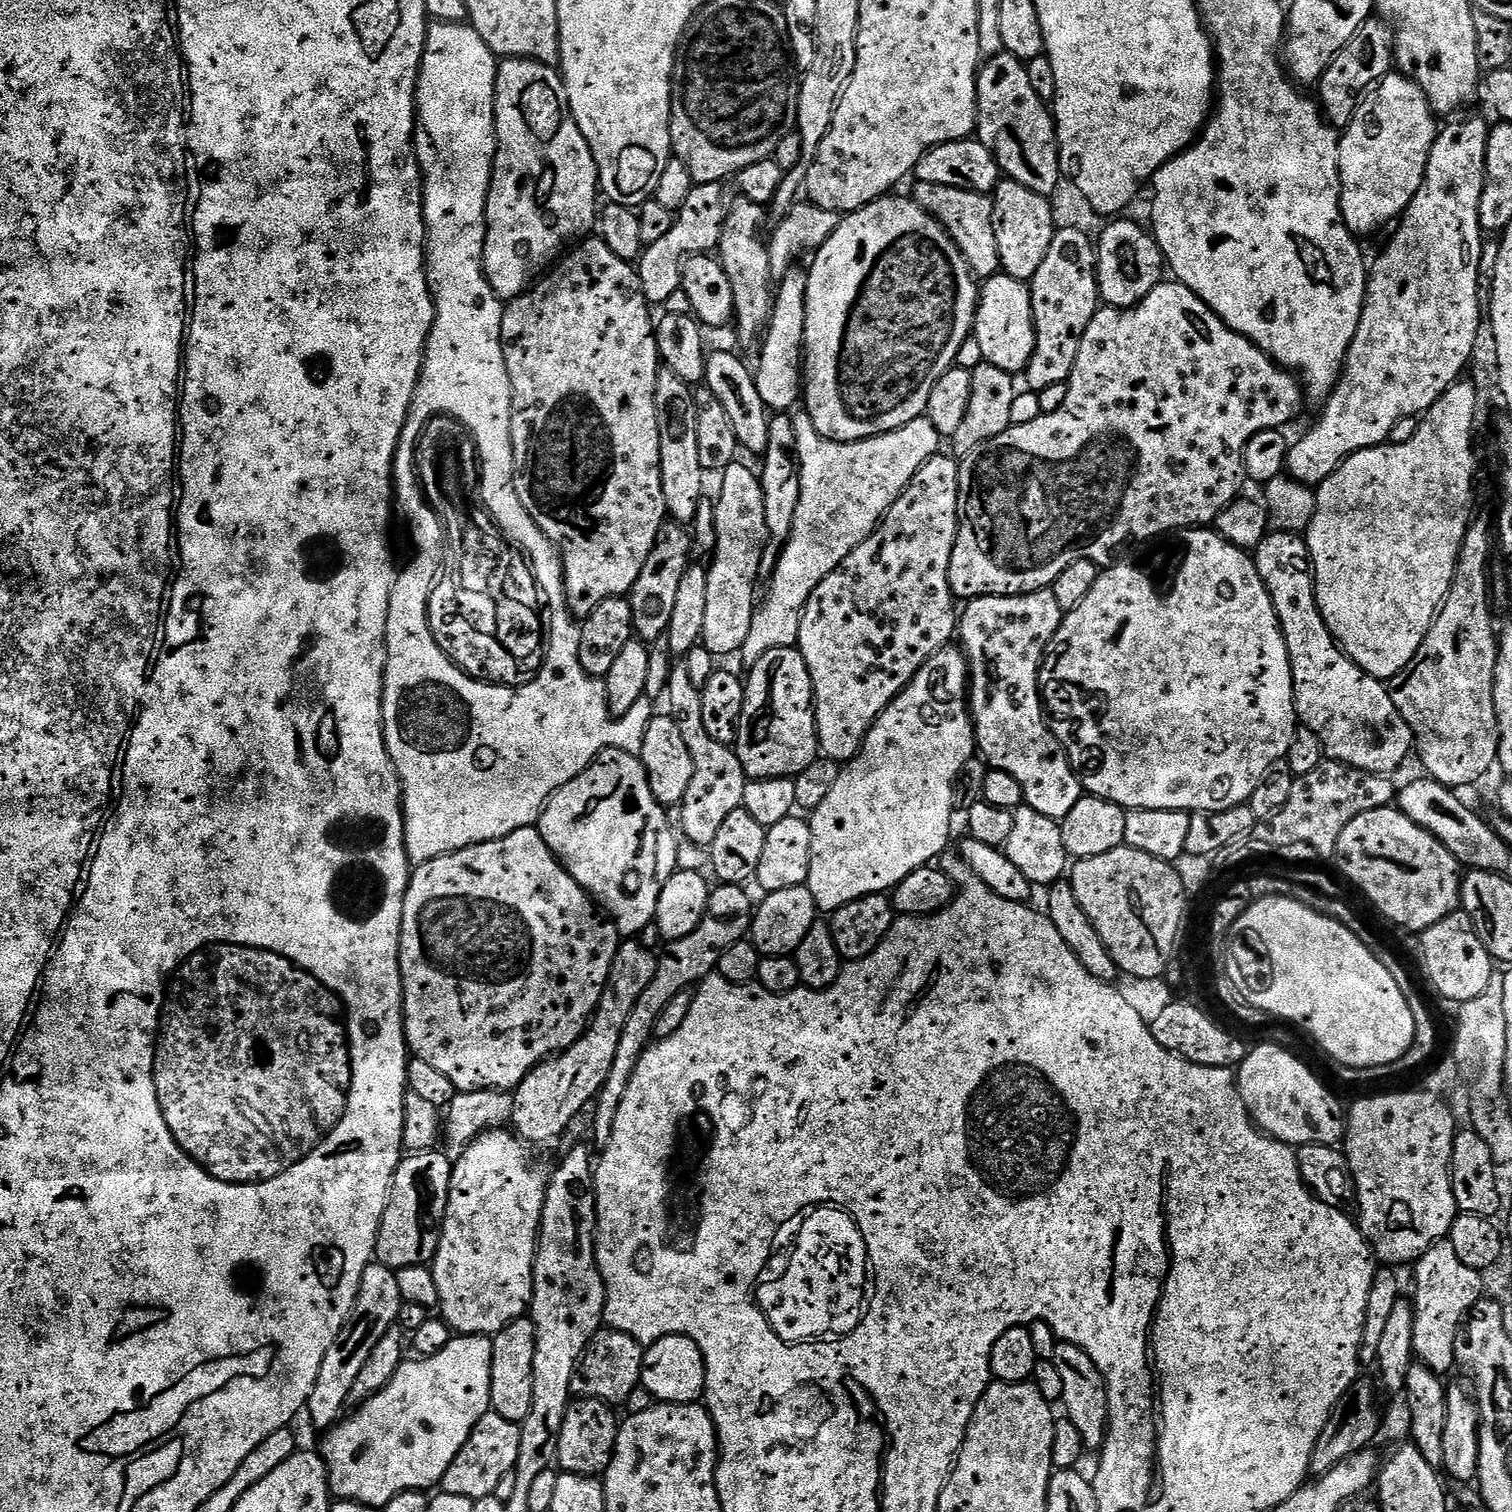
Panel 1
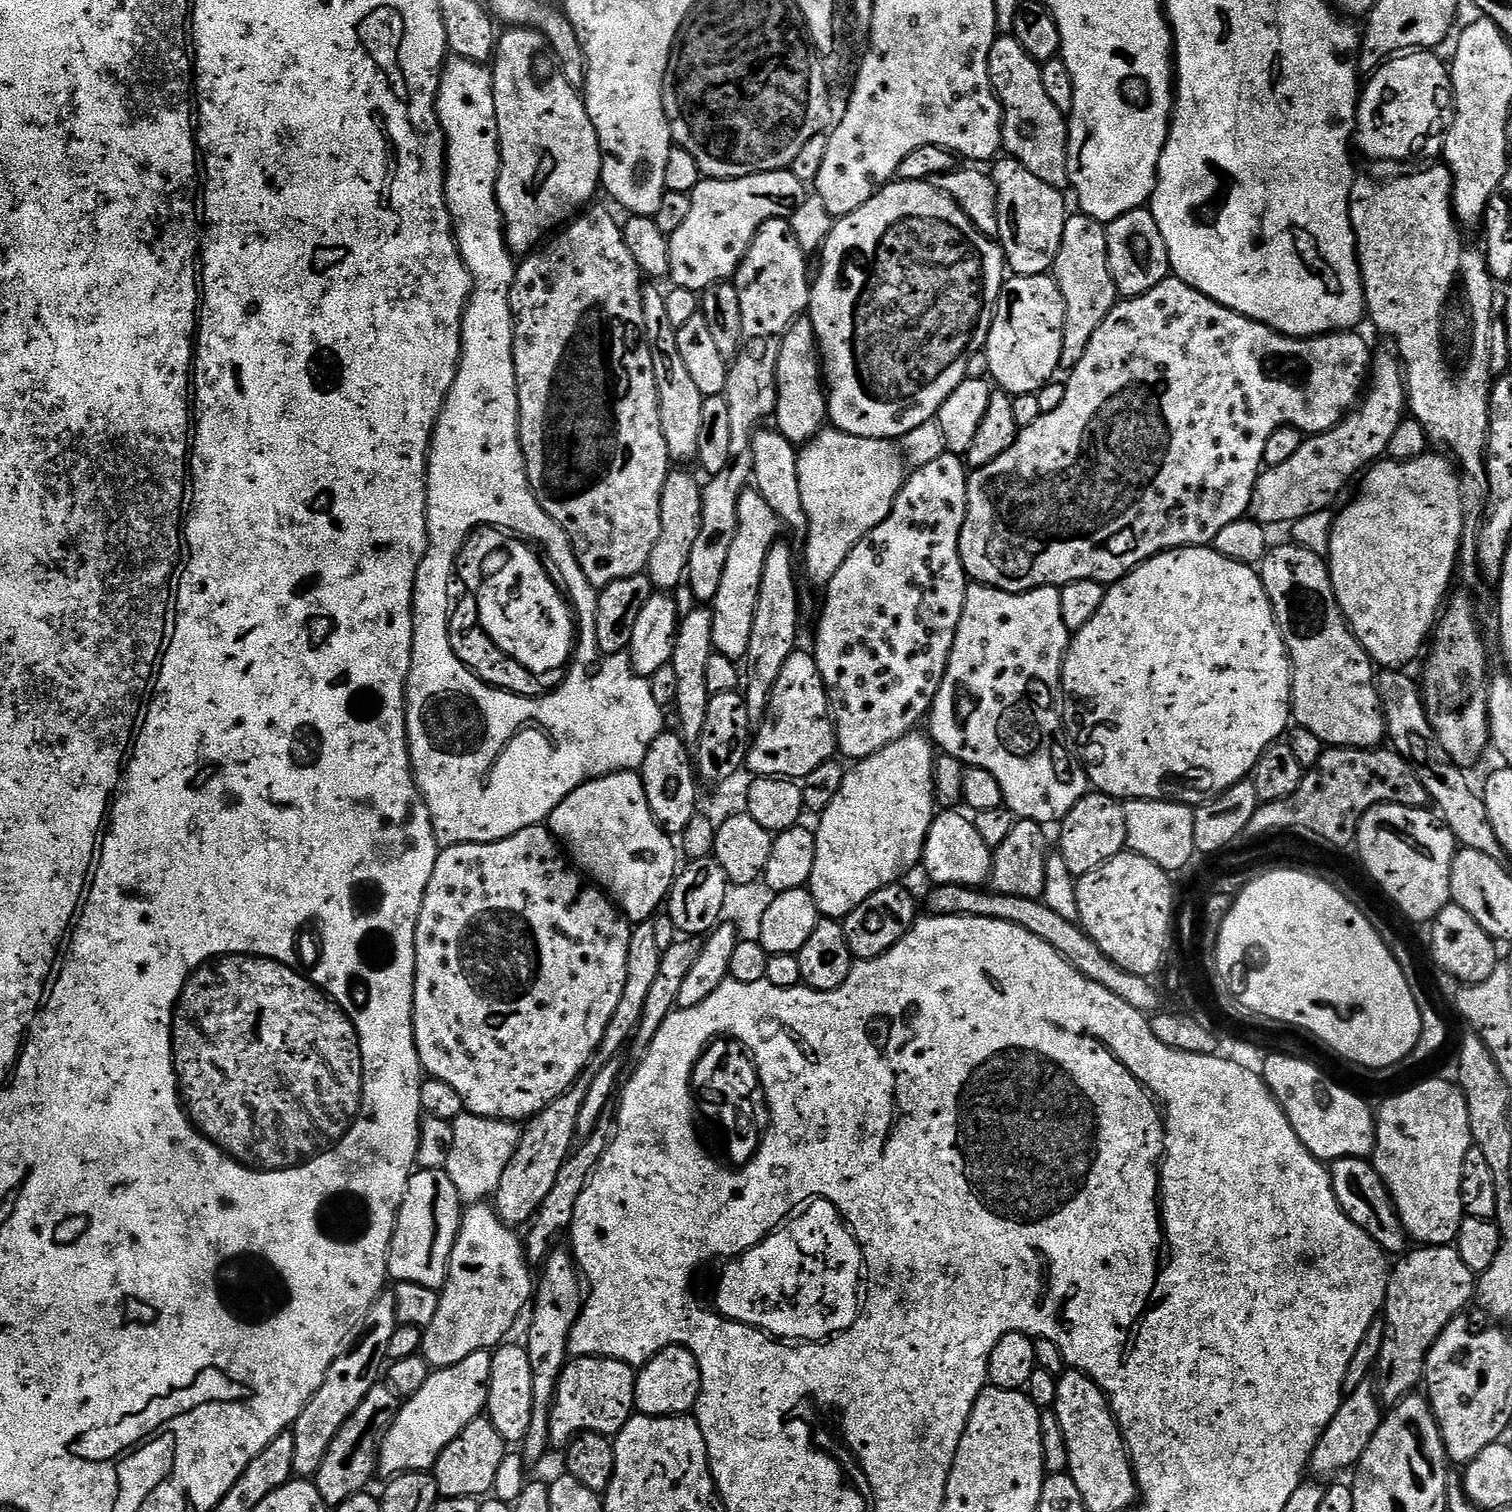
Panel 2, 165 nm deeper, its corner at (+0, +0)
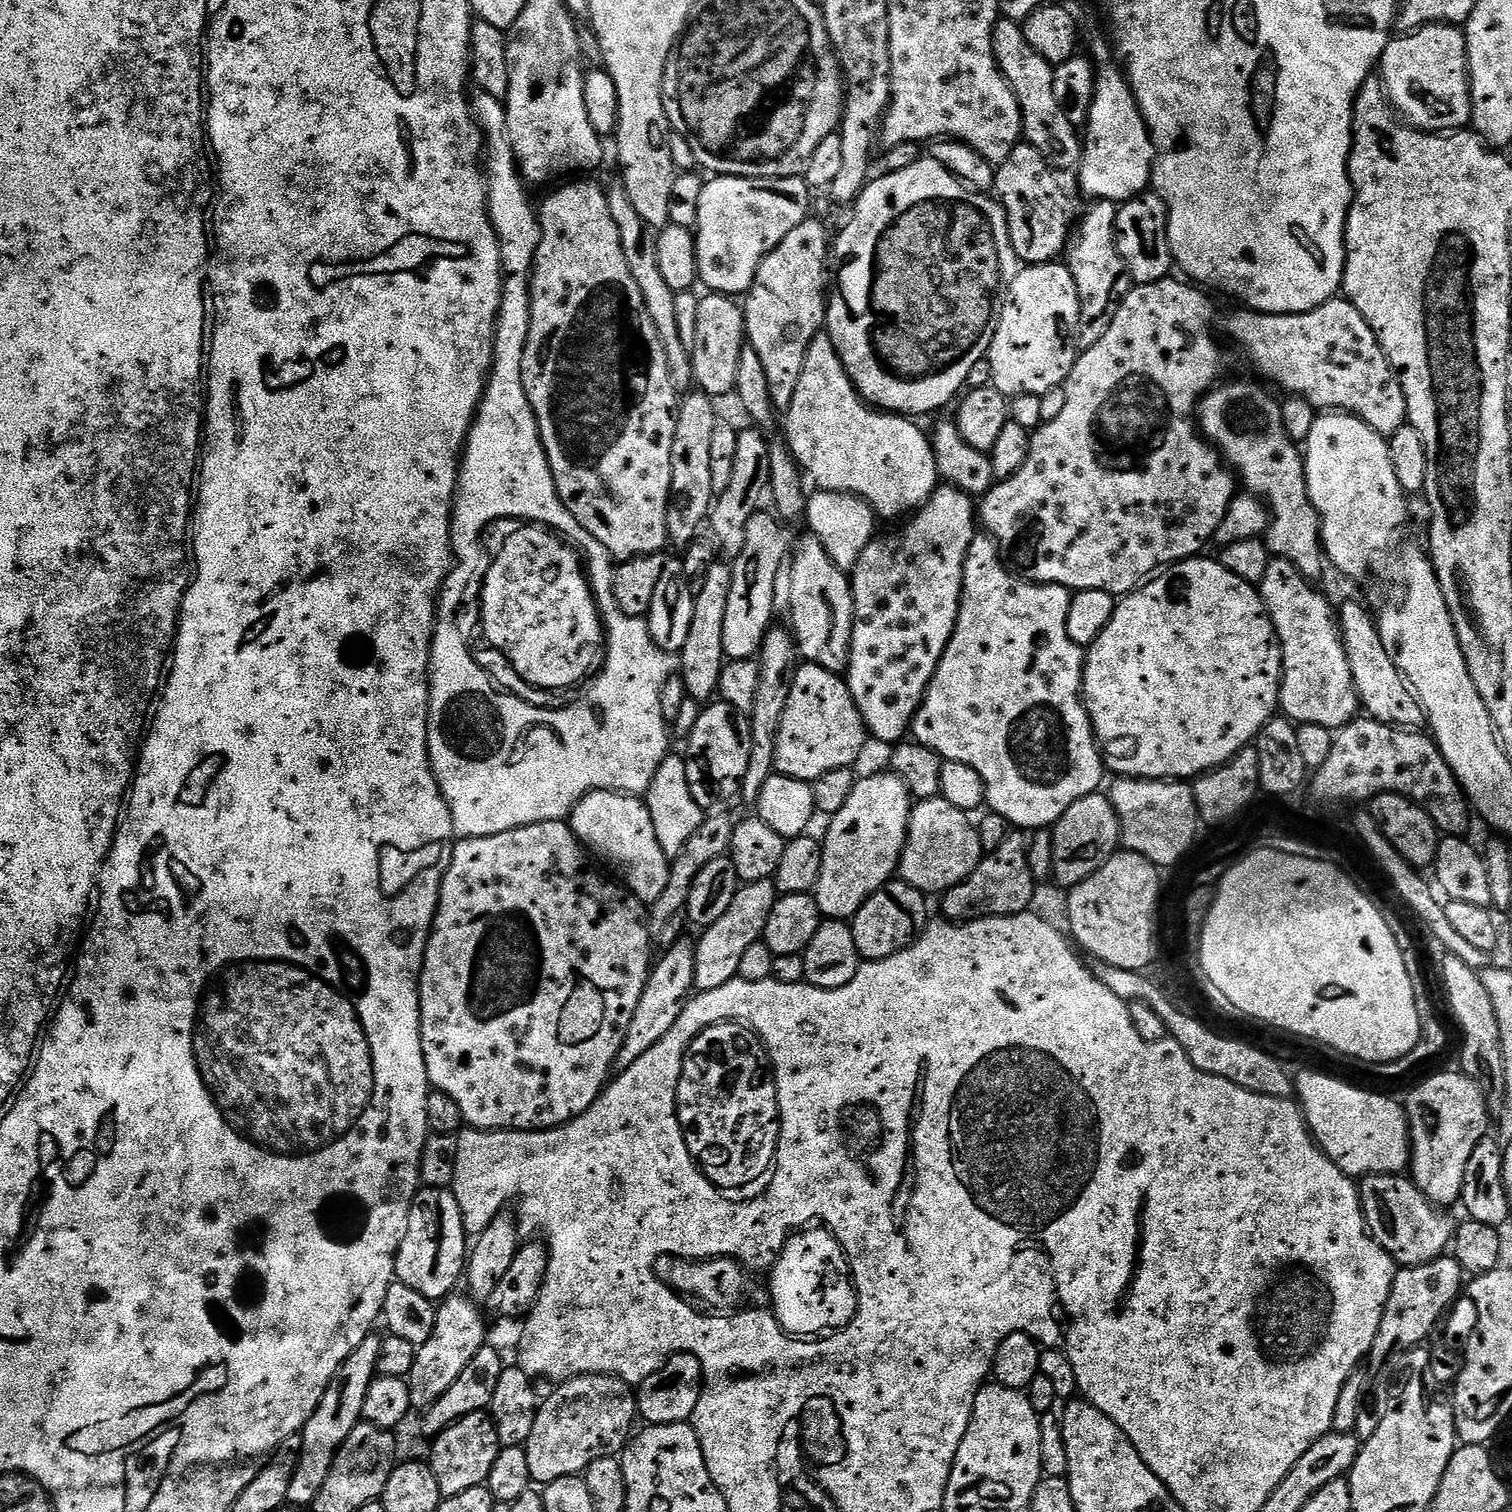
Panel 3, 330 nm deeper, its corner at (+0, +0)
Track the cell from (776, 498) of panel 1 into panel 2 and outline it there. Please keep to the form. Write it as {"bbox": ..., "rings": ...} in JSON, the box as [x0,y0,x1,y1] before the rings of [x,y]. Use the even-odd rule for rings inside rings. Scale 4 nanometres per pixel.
{"bbox":[742,542,800,726],"rings":[[[783,542],[773,544],[766,556],[766,566],[762,572],[762,586],[758,592],[758,606],[754,612],[754,630],[750,636],[750,646],[746,657],[752,663],[752,673],[747,673],[746,687],[742,695],[746,710],[753,726],[764,722],[764,715],[770,706],[770,698],[786,658],[797,651],[796,635],[800,632],[800,592],[796,589],[796,568],[792,565],[792,548]]]}

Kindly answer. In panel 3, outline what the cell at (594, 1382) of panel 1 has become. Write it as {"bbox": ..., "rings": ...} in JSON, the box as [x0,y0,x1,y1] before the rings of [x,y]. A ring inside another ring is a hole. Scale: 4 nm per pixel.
{"bbox":[526,1374,638,1486],"rings":[[[589,1374],[576,1376],[573,1380],[563,1381],[548,1396],[548,1401],[541,1403],[536,1410],[534,1430],[526,1445],[526,1462],[530,1466],[532,1484],[543,1486],[558,1478],[581,1475],[594,1462],[603,1456],[616,1456],[628,1447],[633,1435],[632,1423],[638,1420],[638,1396],[633,1385],[619,1380],[616,1376]]]}

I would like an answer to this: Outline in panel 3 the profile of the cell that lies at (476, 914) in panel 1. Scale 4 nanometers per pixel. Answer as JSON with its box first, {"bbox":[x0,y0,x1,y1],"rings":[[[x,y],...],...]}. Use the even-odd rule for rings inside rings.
{"bbox":[420,820,654,1132],"rings":[[[564,820],[527,824],[521,828],[506,830],[502,834],[483,836],[482,838],[470,838],[469,840],[460,838],[451,845],[450,855],[444,869],[444,881],[440,887],[440,901],[436,907],[436,916],[432,919],[432,933],[428,936],[428,945],[424,951],[424,965],[420,971],[420,1037],[422,1038],[422,1054],[426,1062],[429,1085],[435,1091],[450,1094],[450,1098],[454,1098],[454,1102],[458,1102],[458,1110],[462,1110],[462,1118],[468,1128],[511,1130],[513,1132],[543,1132],[549,1128],[558,1128],[562,1124],[568,1124],[575,1120],[577,1116],[581,1116],[600,1097],[600,1093],[609,1083],[610,1075],[608,1076],[608,1071],[613,1071],[616,1055],[626,1038],[626,1030],[630,1026],[630,1018],[634,1018],[634,1010],[638,1010],[638,998],[642,998],[642,990],[648,981],[648,974],[654,967],[654,955],[652,956],[654,937],[648,931],[645,904],[636,895],[628,891],[623,883],[617,882],[611,875],[608,875],[609,877],[603,876],[598,869],[592,868],[592,864],[594,865],[594,860],[588,849],[572,833],[571,823]]]}

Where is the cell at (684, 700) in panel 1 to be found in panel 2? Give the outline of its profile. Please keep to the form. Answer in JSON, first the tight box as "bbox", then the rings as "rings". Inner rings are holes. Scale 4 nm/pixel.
{"bbox":[672,606,714,746],"rings":[[[696,606],[692,613],[685,615],[680,621],[680,632],[676,635],[676,645],[672,655],[672,669],[678,674],[678,686],[674,709],[680,715],[679,735],[683,736],[685,744],[694,746],[700,740],[702,726],[706,726],[706,710],[709,694],[706,684],[706,666],[710,663],[714,651],[712,642],[712,615],[707,607]]]}

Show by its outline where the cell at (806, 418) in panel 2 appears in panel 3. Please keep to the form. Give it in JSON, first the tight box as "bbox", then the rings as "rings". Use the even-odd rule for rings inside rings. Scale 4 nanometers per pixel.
{"bbox":[786,334,938,520],"rings":[[[817,334],[810,342],[810,346],[806,350],[802,374],[798,378],[798,388],[794,390],[792,400],[789,402],[786,409],[786,415],[788,415],[788,441],[786,441],[786,447],[788,451],[791,452],[792,457],[795,458],[797,464],[799,464],[801,469],[806,473],[807,479],[811,481],[811,483],[812,480],[816,483],[815,487],[817,489],[825,492],[849,492],[852,496],[858,496],[860,499],[870,504],[877,517],[884,519],[885,516],[886,519],[892,520],[895,516],[901,515],[900,517],[903,517],[905,514],[911,513],[913,510],[919,508],[920,505],[924,504],[932,497],[932,493],[935,492],[938,487],[936,455],[932,449],[932,441],[929,433],[927,431],[923,432],[923,430],[916,425],[919,423],[917,423],[915,419],[883,410],[877,410],[871,407],[867,400],[863,400],[858,394],[856,387],[852,385],[852,380],[846,374],[846,370],[834,350],[832,340],[827,334]]]}

